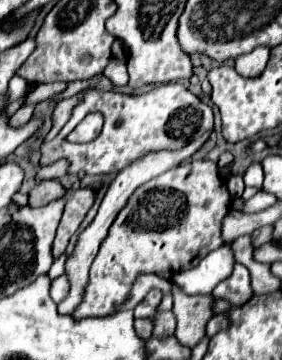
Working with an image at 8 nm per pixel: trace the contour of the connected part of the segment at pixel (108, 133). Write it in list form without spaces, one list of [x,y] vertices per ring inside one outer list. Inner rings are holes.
[[[178,82],[162,84],[140,96],[126,96],[126,94],[104,92],[104,90],[88,90],[82,104],[74,108],[70,120],[60,130],[60,134],[48,144],[42,144],[40,166],[54,164],[56,160],[66,160],[68,162],[66,174],[78,174],[78,172],[116,174],[118,170],[122,170],[122,166],[134,162],[138,154],[146,154],[150,150],[164,150],[164,148],[178,150],[186,146],[186,142],[192,142],[194,138],[202,136],[202,132],[210,130],[212,126],[214,126],[212,108]],[[90,112],[100,112],[104,116],[104,128],[100,136],[88,144],[64,146],[64,138]]]

